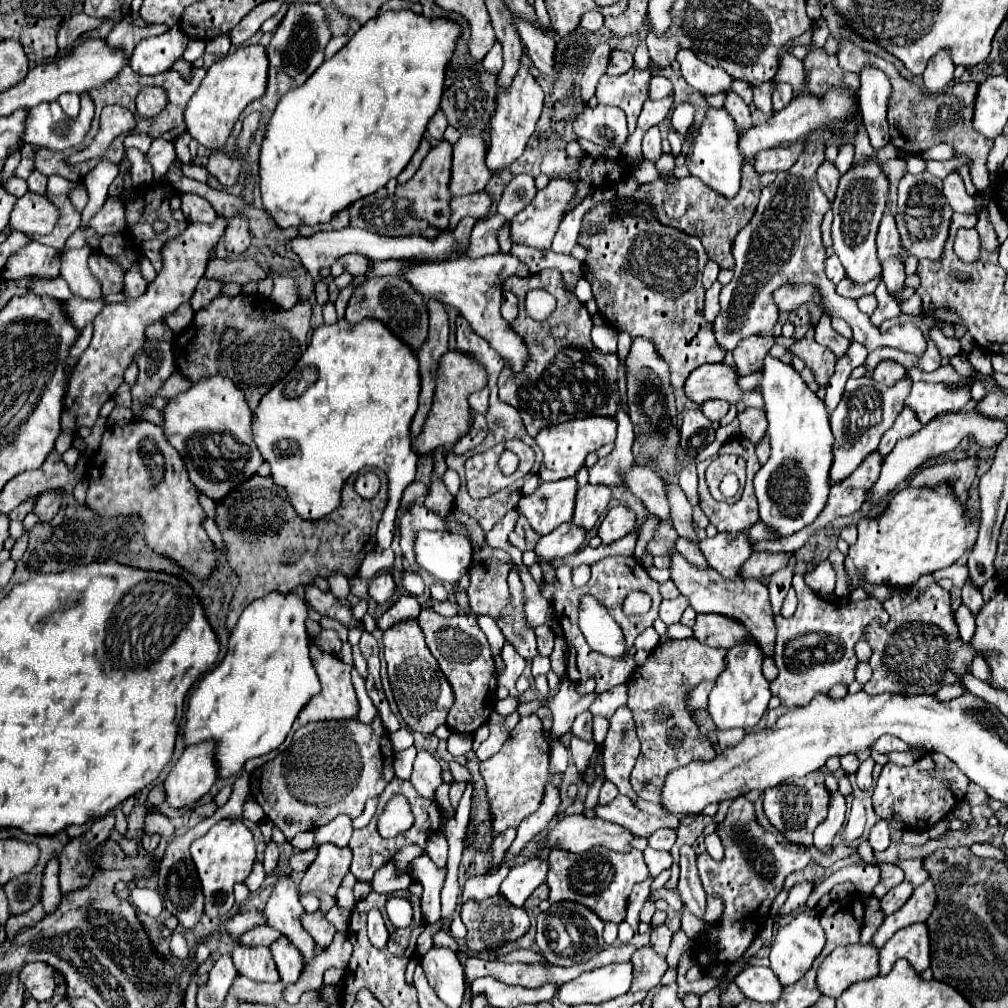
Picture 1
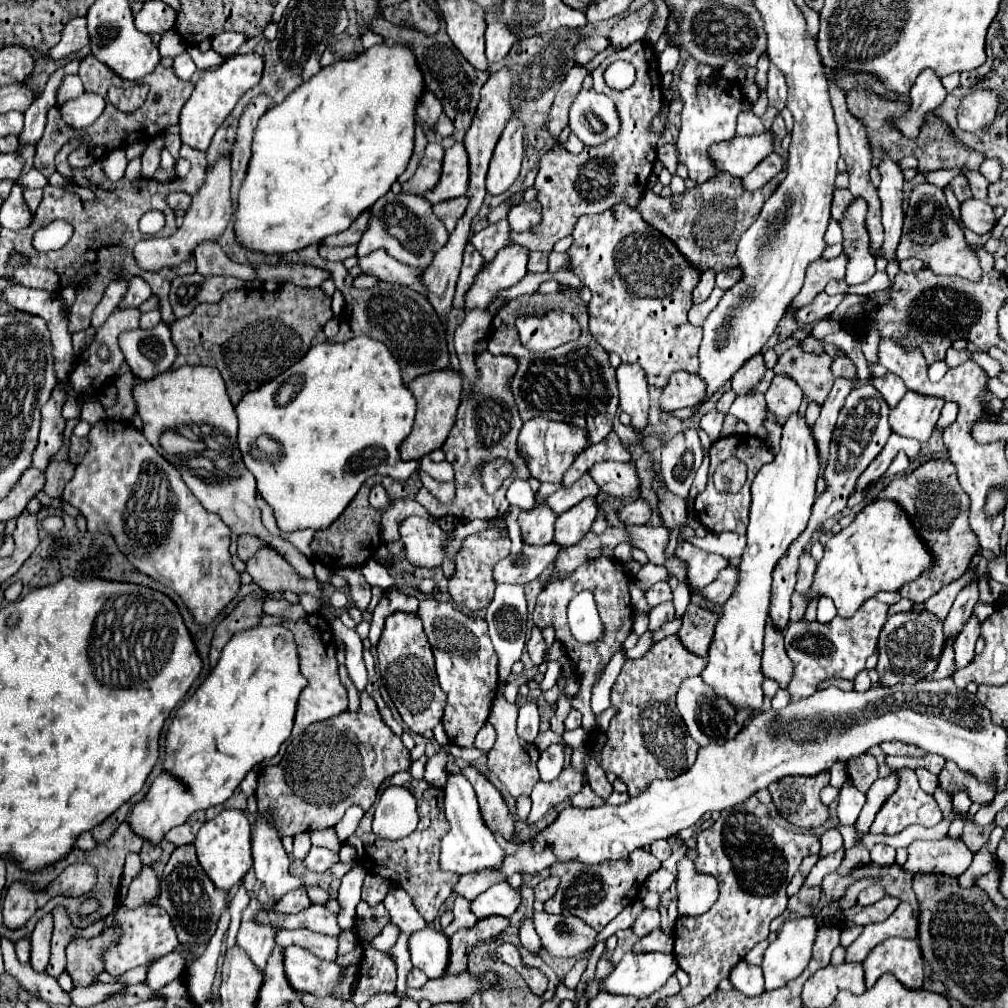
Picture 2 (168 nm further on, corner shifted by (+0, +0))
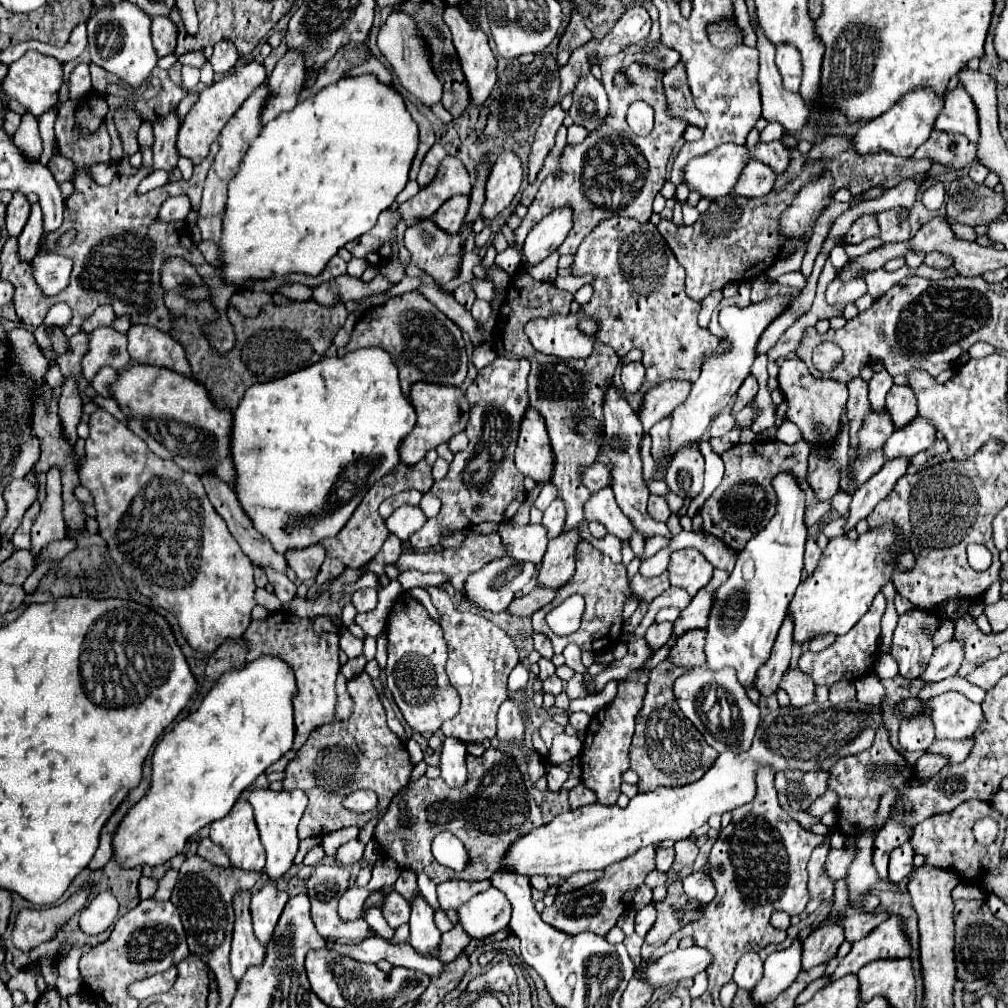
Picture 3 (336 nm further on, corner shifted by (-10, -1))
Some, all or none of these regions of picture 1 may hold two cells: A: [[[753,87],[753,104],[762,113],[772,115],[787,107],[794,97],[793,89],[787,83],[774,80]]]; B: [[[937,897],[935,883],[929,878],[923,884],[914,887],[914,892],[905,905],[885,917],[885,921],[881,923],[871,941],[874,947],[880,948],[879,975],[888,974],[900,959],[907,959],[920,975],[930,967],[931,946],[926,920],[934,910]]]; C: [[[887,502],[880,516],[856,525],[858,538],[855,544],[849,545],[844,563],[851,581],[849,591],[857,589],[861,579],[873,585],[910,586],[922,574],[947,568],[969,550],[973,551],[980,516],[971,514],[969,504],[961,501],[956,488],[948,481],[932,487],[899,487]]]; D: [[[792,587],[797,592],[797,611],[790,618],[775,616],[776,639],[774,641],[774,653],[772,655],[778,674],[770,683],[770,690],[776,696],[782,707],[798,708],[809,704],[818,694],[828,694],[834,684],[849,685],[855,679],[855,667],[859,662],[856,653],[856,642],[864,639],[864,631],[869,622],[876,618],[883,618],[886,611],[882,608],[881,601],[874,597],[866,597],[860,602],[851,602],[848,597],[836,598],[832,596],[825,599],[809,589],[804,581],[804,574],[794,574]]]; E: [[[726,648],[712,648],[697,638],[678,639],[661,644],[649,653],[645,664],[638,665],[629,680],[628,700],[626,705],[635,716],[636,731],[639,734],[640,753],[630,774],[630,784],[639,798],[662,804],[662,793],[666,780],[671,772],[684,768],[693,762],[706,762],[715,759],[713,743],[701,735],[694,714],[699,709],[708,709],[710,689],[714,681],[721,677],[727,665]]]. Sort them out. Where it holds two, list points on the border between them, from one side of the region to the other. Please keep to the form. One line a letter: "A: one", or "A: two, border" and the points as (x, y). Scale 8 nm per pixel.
A: two, border (776, 83), (771, 95), (772, 112)
B: two, border (925, 922), (918, 921), (901, 927), (880, 949)
C: one
D: one
E: two, border (713, 681), (704, 680), (688, 693), (687, 708), (693, 714)

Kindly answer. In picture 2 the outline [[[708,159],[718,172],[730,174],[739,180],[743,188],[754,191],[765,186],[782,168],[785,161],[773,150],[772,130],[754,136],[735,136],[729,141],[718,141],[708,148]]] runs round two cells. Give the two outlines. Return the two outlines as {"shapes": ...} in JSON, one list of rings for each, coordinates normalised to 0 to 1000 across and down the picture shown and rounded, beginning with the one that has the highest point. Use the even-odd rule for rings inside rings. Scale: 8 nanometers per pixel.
{"shapes":[[[[766,129],[748,135],[729,135],[723,140],[712,140],[702,147],[702,158],[712,171],[734,179],[767,151]]],[[[767,150],[766,153],[755,159],[744,173],[734,178],[733,181],[740,188],[753,188],[753,187],[759,185],[765,177],[768,177],[779,166],[779,160],[775,154],[771,154]]]]}

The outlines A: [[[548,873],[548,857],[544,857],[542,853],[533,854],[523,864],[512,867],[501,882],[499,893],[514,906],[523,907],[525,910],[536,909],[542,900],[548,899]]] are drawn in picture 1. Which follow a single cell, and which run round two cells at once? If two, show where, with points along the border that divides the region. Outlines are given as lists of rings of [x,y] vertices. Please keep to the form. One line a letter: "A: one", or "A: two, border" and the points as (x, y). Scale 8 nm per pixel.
A: two, border (545, 883), (541, 883), (524, 900), (523, 906)

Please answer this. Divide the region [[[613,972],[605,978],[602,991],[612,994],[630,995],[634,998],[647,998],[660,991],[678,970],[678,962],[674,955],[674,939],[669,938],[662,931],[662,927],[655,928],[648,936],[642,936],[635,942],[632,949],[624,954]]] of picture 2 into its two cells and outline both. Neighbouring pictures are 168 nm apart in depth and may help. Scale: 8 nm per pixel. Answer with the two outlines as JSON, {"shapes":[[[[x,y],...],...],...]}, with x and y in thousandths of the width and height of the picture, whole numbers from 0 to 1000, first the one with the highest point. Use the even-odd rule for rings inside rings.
{"shapes":[[[[657,920],[650,921],[644,925],[643,929],[637,929],[630,935],[626,941],[627,944],[644,945],[659,944],[659,946],[669,945],[669,932],[664,931],[657,924]]],[[[624,942],[615,953],[605,968],[600,970],[597,983],[632,991],[655,983],[674,960],[669,945],[631,946]]]]}

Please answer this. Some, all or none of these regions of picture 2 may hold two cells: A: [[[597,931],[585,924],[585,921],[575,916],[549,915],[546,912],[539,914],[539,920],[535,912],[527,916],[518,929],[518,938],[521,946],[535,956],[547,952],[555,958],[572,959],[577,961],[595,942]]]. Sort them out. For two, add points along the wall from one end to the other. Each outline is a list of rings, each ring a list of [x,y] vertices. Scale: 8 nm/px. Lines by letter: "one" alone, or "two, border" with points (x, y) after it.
A: two, border (531, 916), (533, 927), (539, 936), (544, 951)

